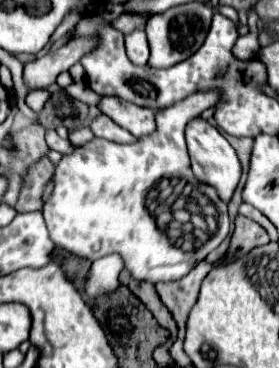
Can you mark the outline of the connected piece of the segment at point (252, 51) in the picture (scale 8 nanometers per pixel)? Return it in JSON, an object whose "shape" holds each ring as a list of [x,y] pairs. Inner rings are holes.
{"shape":[[[258,16],[248,18],[248,26],[250,26],[250,34],[240,36],[232,48],[232,56],[238,60],[252,60],[256,58],[260,46],[258,46],[258,28],[256,28]]]}

